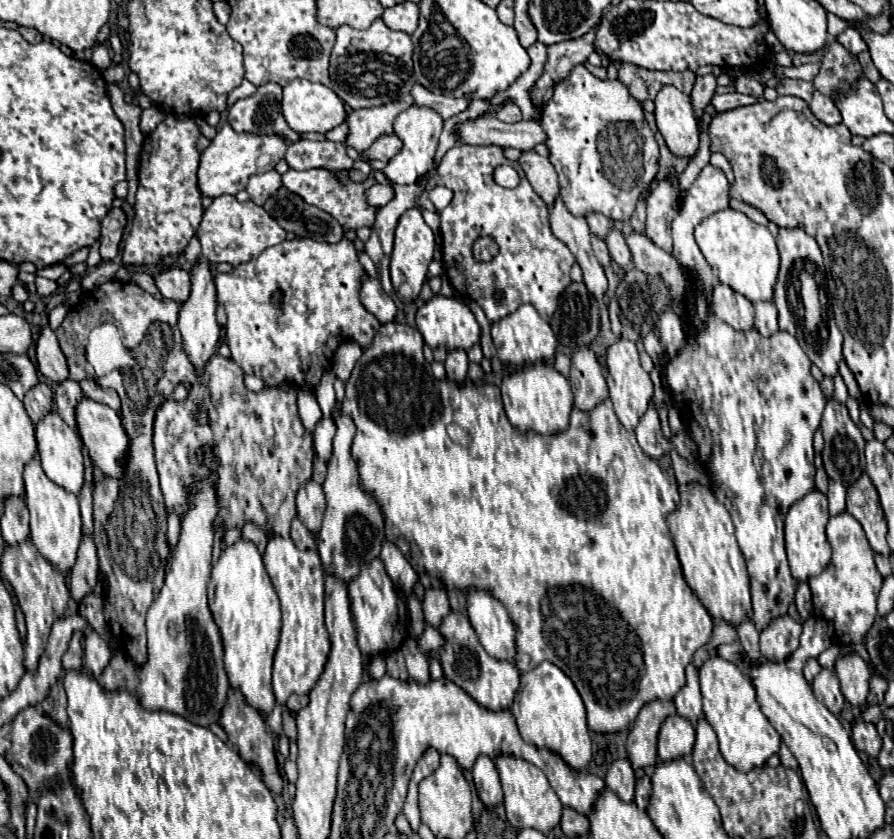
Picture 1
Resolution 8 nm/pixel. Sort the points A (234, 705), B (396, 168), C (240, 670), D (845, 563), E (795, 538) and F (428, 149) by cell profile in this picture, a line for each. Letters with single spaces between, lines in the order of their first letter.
A
B F
C
D
E

